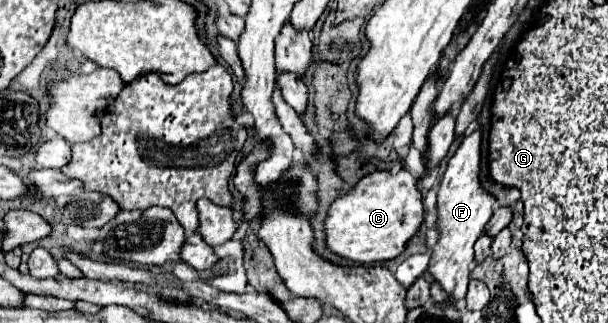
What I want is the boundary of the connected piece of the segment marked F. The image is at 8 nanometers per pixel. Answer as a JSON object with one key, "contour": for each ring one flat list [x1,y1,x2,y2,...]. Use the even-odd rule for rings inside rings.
{"contour":[[480,130,472,132,472,136,464,138,456,154,450,158,444,178,438,188,438,202,436,202,436,230,438,240,430,252,428,272,446,292,448,300,458,302,466,296,470,268,474,266,474,242,482,236,486,222,494,212,494,196,482,190,480,180]]}

